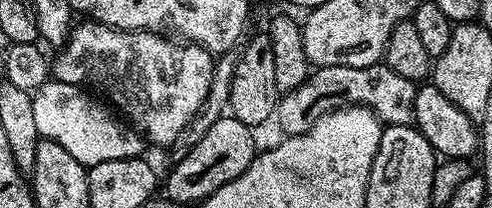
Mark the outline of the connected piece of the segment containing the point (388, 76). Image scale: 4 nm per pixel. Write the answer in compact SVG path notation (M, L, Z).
M386 64L377 66L366 66L365 68L345 68L344 66L320 66L312 69L311 75L304 80L297 88L293 88L289 93L282 95L277 103L277 122L279 118L279 126L284 131L284 135L290 136L293 134L304 134L306 130L311 130L313 124L318 118L323 118L325 115L331 113L342 103L345 106L370 106L375 111L375 115L379 117L380 122L387 126L410 126L415 121L415 91L417 89L416 83L410 82L405 76L400 76L399 73L393 72L393 68L389 68Z

